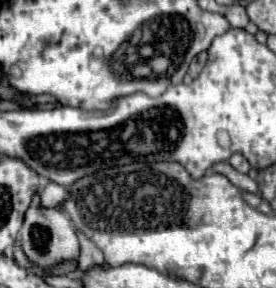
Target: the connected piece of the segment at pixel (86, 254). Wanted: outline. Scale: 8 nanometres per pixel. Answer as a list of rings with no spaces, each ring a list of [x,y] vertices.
[[[78,234],[78,240],[80,240],[80,260],[78,260],[78,268],[82,270],[82,272],[88,272],[88,270],[92,270],[92,268],[102,268],[102,266],[106,266],[106,262],[104,262],[104,254],[102,254],[102,250],[90,240],[90,238],[86,238],[84,234]]]

